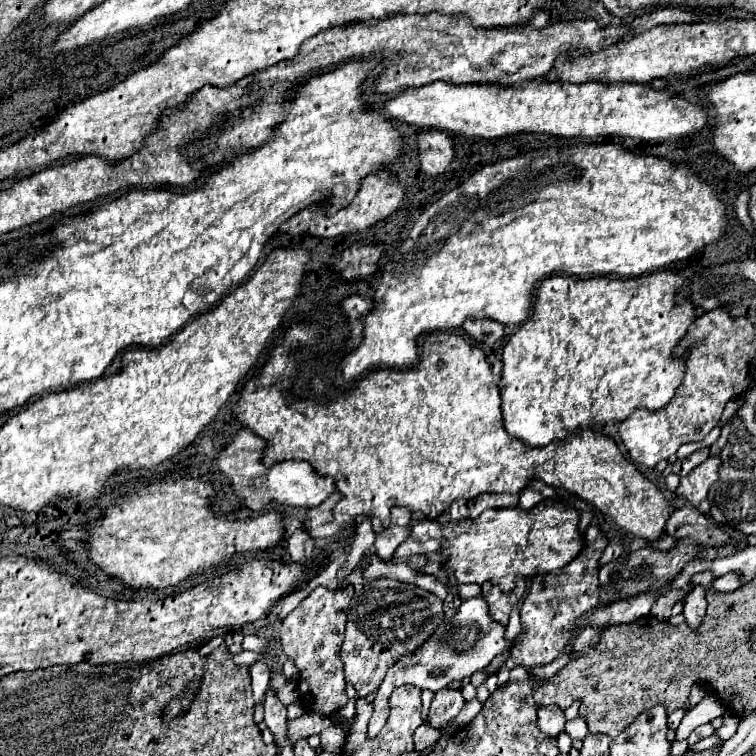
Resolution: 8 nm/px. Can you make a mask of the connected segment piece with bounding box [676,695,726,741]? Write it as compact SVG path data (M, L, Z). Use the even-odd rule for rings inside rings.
M708 695L704 697L690 713L684 715L680 727L676 729L676 739L682 741L682 739L688 739L688 735L698 727L698 725L704 725L704 723L710 723L712 719L716 717L722 717L724 715L724 705L720 703L720 699L716 695Z

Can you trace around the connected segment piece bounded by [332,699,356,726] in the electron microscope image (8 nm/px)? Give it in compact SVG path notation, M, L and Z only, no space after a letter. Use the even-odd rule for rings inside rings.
M349 699L347 705L339 711L339 717L333 719L333 723L336 726L340 726L342 723L350 720L356 713L356 699Z

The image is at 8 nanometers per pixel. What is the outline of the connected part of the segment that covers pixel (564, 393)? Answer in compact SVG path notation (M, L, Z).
M656 271L650 275L642 275L636 279L612 279L612 277L592 277L592 279L572 279L570 276L554 275L550 279L544 279L538 287L538 297L534 303L532 317L516 331L502 353L502 381L500 381L500 393L502 393L502 415L504 415L504 427L506 431L526 441L529 447L545 447L551 442L560 441L574 433L576 429L600 429L610 421L624 421L632 415L636 407L644 407L650 411L658 411L664 407L672 395L676 393L676 387L680 385L684 377L684 359L672 359L672 349L678 345L678 341L686 335L688 325L696 319L696 309L682 297L678 291L688 285L688 281L682 281L674 271Z

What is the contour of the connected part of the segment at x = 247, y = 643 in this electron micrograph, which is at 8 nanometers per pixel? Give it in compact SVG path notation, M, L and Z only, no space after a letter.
M244 635L242 647L248 649L248 651L260 653L266 647L266 639L264 637L258 637L258 635Z

